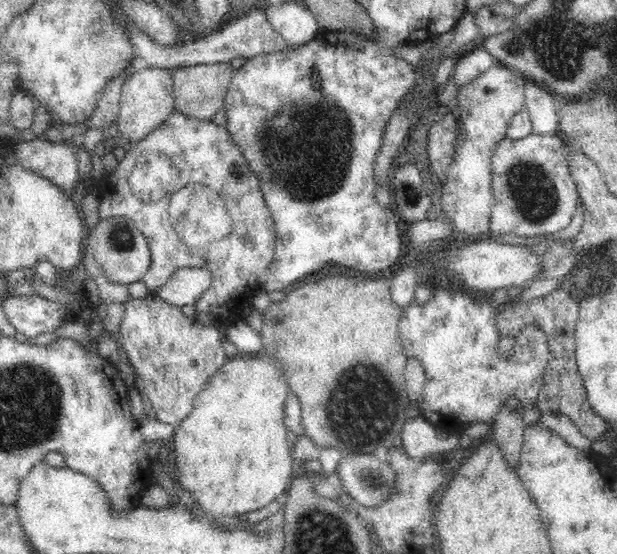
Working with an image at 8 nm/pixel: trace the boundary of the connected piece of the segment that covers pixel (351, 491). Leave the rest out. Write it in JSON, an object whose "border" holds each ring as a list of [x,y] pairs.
{"border":[[[343,454],[336,469],[343,491],[363,507],[376,508],[396,491],[396,473],[373,454]]]}

